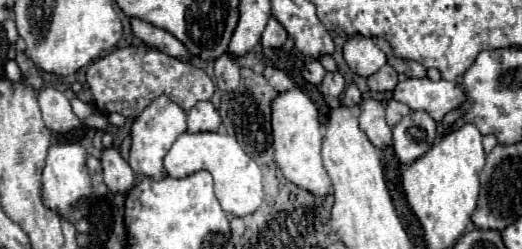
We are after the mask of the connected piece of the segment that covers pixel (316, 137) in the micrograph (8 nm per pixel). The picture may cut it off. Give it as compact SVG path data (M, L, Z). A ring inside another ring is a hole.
M292 89L286 93L280 93L272 103L272 147L274 147L274 159L282 171L282 175L298 185L300 189L310 191L314 197L324 199L328 193L332 193L332 181L322 165L320 157L320 121L318 121L318 109L314 103L300 91Z

